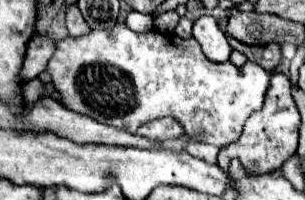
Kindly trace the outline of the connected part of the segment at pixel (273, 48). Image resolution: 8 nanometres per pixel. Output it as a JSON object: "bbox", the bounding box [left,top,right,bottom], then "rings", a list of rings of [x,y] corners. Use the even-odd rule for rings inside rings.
{"bbox":[227,35,281,71],"rings":[[[227,35],[227,39],[229,39],[229,45],[235,49],[235,51],[239,51],[239,53],[243,53],[249,61],[253,61],[253,63],[257,63],[257,65],[261,65],[265,71],[275,71],[275,67],[279,65],[279,61],[281,61],[281,45],[279,43],[269,43],[269,45],[263,45],[263,47],[249,47],[249,45],[243,45],[243,43],[239,43],[239,41],[235,41],[233,37],[229,37]]]}

